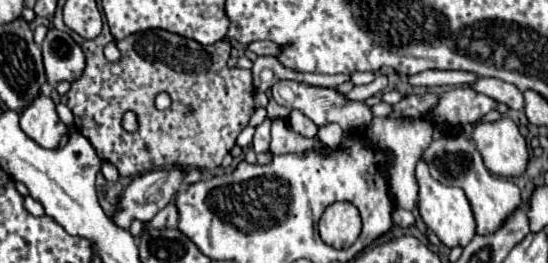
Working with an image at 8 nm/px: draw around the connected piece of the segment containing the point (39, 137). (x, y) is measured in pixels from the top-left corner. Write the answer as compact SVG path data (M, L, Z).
M40 93L40 97L36 97L36 101L32 101L32 105L24 109L24 113L20 113L20 129L40 147L48 149L56 149L60 137L72 133L58 119L54 101L44 93Z

